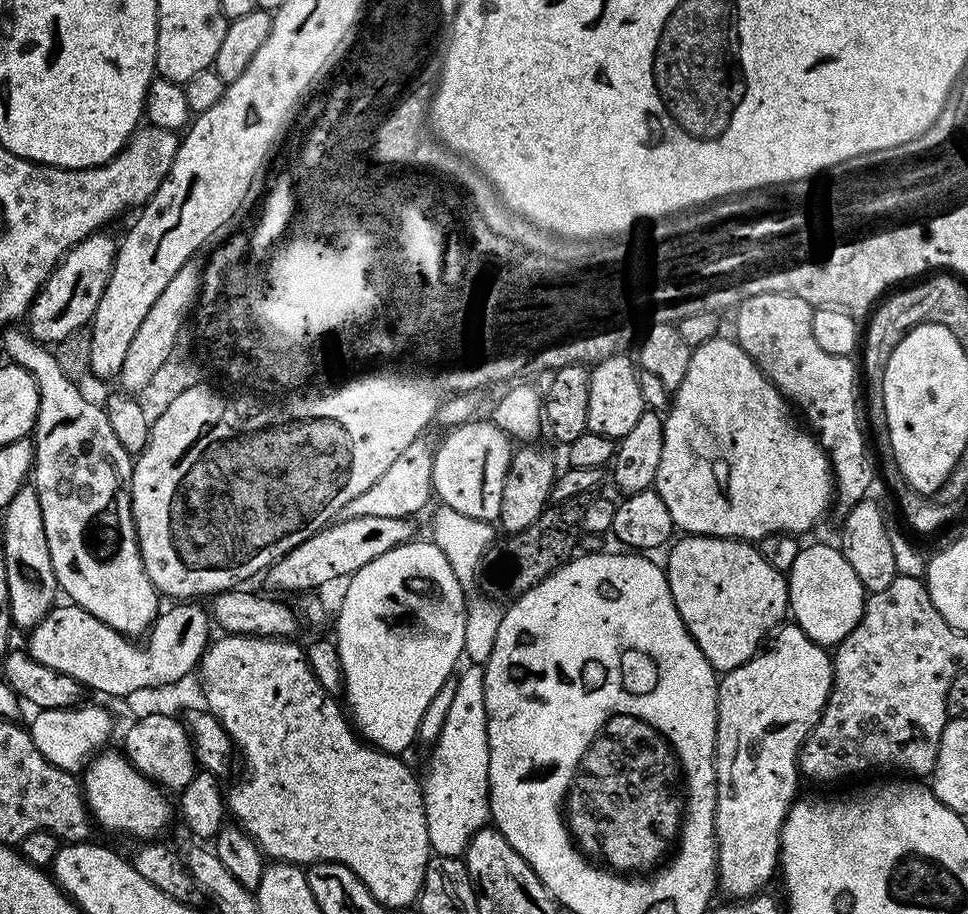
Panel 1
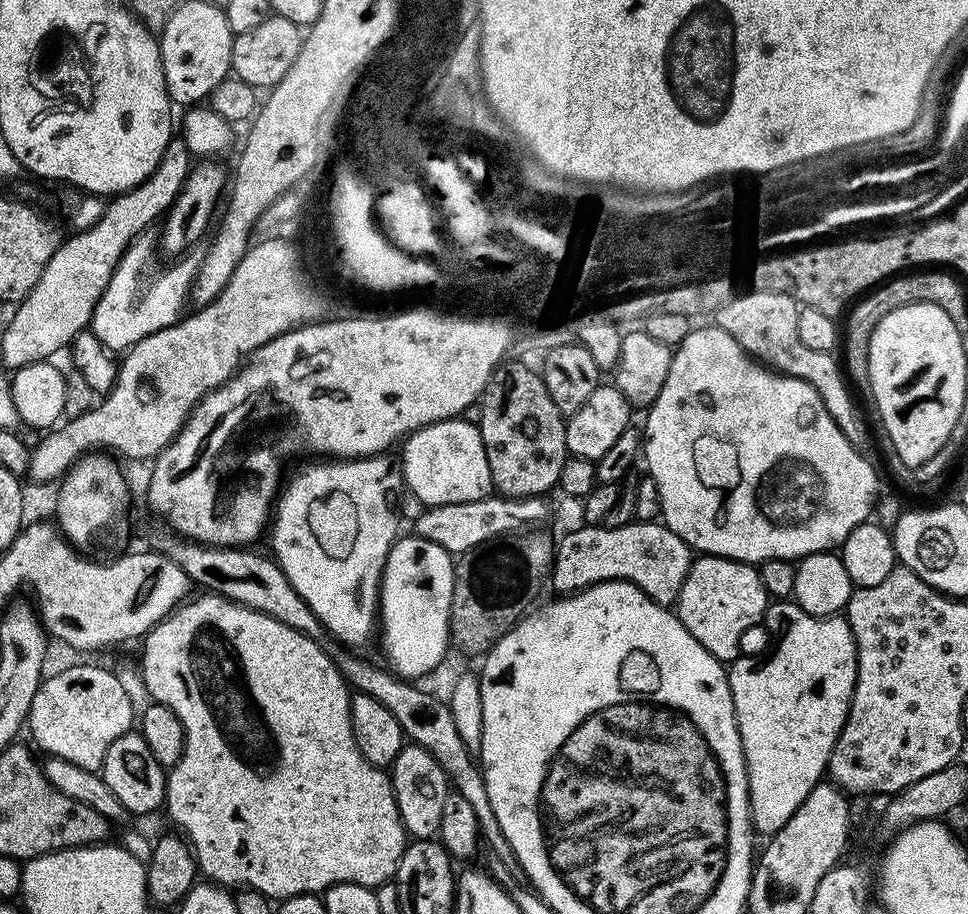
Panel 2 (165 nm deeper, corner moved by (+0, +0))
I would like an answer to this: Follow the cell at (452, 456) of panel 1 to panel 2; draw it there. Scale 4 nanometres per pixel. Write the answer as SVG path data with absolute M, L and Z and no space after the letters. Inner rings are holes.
M468 418L436 420L416 429L403 441L402 471L407 491L412 491L424 506L468 503L493 491L490 462L479 427Z

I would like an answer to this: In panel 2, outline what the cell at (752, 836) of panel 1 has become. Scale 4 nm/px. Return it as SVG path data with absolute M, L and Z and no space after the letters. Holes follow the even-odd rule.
M795 602L769 603L763 623L784 628L780 641L765 656L737 656L731 661L727 674L748 775L752 827L757 833L765 832L765 837L771 838L794 818L794 810L806 802L810 790L825 779L834 742L838 742L838 734L852 705L856 685L856 643L852 628L843 615L812 616Z

